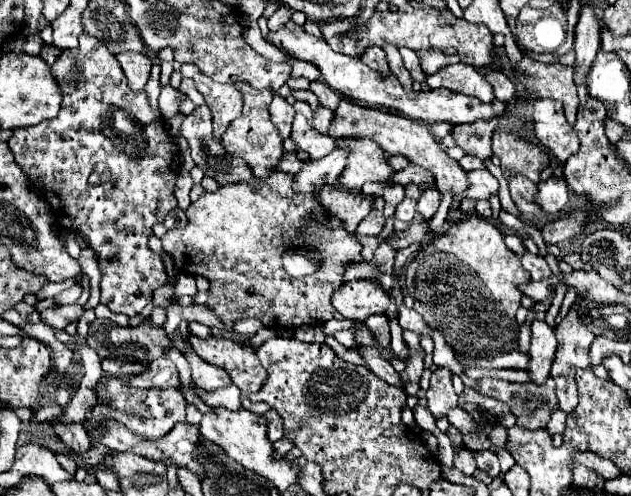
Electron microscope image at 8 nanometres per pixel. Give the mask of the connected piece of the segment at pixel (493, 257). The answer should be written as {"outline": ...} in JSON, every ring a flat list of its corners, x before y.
{"outline":[[465,217,465,219,457,221,457,223,455,223,451,229,447,229,441,237,433,239,427,247,419,249,419,251,413,255,413,259,409,261,405,273,407,273,407,293,409,293,409,295,413,297,413,301,415,301,415,307,413,307,413,309,427,321,427,325,429,325,431,329,439,331,439,333,445,337,445,341,449,343,449,347,451,347,453,351,465,353,465,355,471,355,471,357,485,357,485,359,491,359,491,357,497,357,497,355,503,355,503,353,511,353,511,351,517,349,517,343,519,343,519,323,517,323,517,319,515,319,515,313,519,311,521,299,523,299,523,293,519,293,519,285,521,285,521,283,529,283,529,281,531,281,531,275,521,267,521,257,517,257,517,253,513,253,513,251,503,243,503,235,501,235,501,231,499,231,495,225,491,225,491,223,487,223,485,219,479,219,479,217]]}

